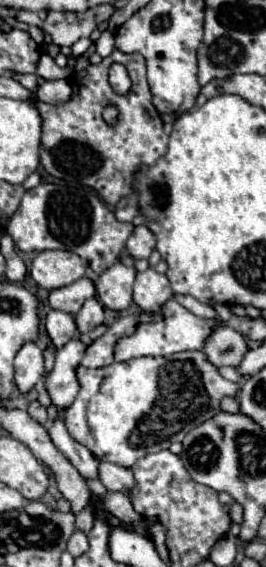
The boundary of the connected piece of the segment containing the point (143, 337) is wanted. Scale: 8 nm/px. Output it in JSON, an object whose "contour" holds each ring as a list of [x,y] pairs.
{"contour":[[[176,300],[168,302],[162,310],[162,320],[138,324],[138,328],[132,334],[122,336],[116,342],[114,362],[128,362],[128,360],[138,358],[138,356],[168,356],[168,354],[176,354],[176,352],[184,352],[184,350],[200,350],[204,340],[210,336],[210,332],[218,324],[224,324],[224,322],[198,318],[192,312],[188,312],[184,306],[180,306]]]}

